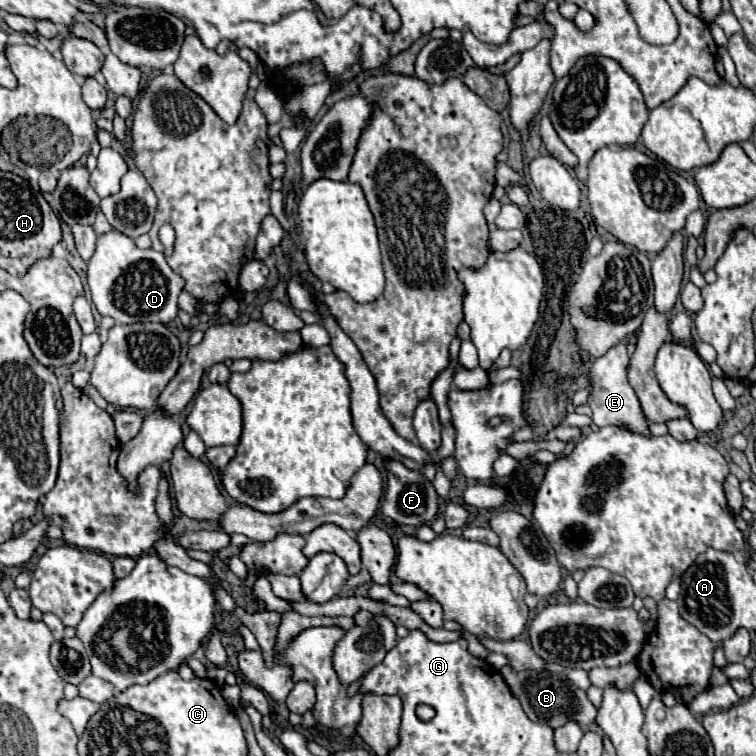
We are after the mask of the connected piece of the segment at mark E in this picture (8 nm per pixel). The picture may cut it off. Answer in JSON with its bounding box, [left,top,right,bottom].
[590,344,652,438]

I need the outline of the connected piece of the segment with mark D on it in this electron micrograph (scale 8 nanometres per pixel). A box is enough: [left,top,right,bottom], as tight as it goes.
[88,230,186,324]

